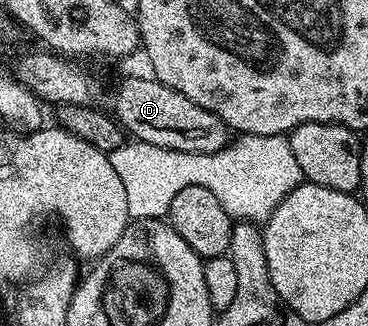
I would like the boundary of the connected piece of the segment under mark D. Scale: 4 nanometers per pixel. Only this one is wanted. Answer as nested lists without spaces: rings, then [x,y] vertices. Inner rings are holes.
[[[148,75],[128,77],[118,82],[112,93],[110,112],[135,140],[145,141],[154,147],[183,153],[213,153],[230,141],[228,125],[218,119],[218,115],[206,111],[206,107],[198,107],[198,103],[190,103],[186,95]]]

